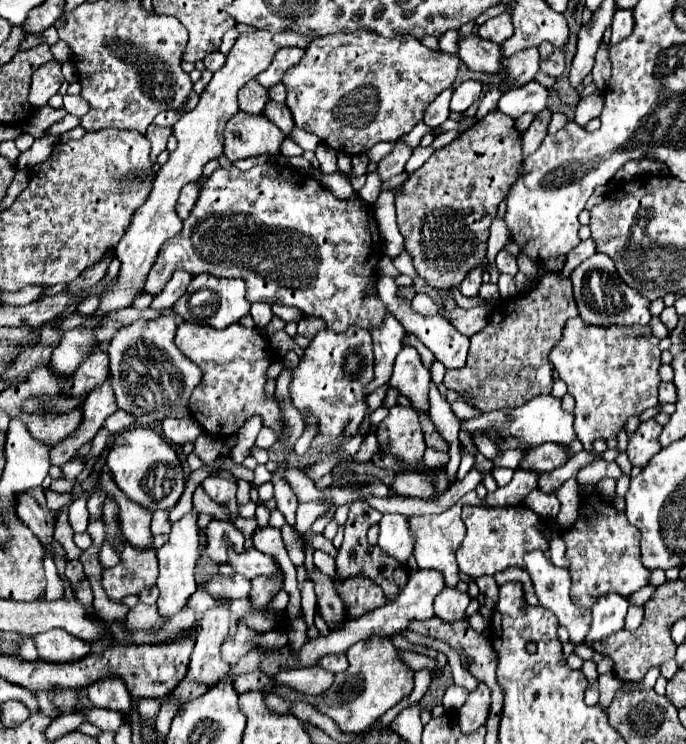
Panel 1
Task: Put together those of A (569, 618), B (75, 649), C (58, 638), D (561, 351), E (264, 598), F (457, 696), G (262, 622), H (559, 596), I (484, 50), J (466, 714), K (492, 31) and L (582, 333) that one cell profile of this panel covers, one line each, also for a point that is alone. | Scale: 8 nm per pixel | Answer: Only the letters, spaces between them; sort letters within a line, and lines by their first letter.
A H
B C
D L
E G
F
I
J
K

